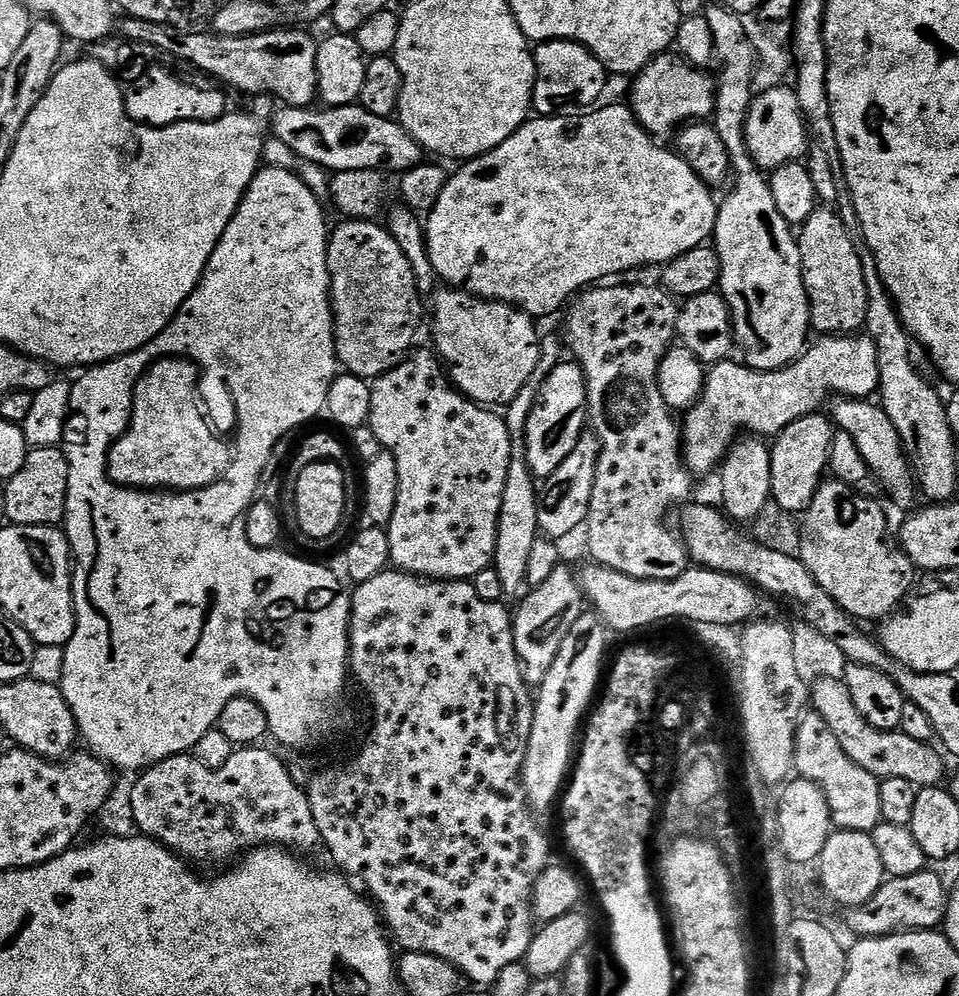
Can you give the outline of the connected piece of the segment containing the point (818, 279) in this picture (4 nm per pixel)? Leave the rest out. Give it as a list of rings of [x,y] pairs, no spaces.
[[[817,207],[814,214],[798,232],[800,257],[802,258],[802,274],[804,285],[808,291],[808,304],[812,308],[811,327],[820,334],[856,334],[864,328],[868,295],[866,294],[866,278],[862,274],[862,262],[858,262],[858,250],[852,241],[850,228],[844,225],[844,220],[831,207]]]

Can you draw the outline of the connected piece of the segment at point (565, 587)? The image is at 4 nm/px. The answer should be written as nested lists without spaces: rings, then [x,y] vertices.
[[[567,566],[556,568],[554,574],[542,582],[542,586],[532,588],[529,593],[528,597],[525,595],[519,601],[520,609],[515,609],[512,633],[516,656],[522,665],[522,675],[529,685],[538,686],[546,678],[550,666],[554,666],[562,642],[566,642],[574,626],[581,623],[583,616],[580,615],[586,607],[586,597],[577,573],[572,573]]]

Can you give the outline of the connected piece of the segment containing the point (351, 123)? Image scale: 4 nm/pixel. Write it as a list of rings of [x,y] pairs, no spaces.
[[[357,102],[347,104],[341,108],[329,108],[327,106],[313,106],[311,108],[289,108],[287,106],[277,107],[276,117],[270,124],[271,135],[278,142],[282,142],[294,154],[298,154],[310,164],[318,164],[329,173],[335,174],[342,171],[376,171],[383,174],[403,174],[412,168],[425,163],[426,152],[414,137],[405,130],[399,119],[370,114],[364,105]]]

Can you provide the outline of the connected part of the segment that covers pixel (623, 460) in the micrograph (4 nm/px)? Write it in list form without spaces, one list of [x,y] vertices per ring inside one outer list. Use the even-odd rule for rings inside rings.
[[[620,284],[617,288],[604,287],[608,286],[589,287],[567,305],[568,317],[562,331],[567,351],[568,348],[572,351],[571,359],[584,369],[584,377],[588,380],[586,412],[589,417],[593,416],[590,424],[601,442],[601,456],[586,521],[588,548],[595,563],[636,579],[676,579],[690,568],[690,557],[683,539],[664,519],[675,504],[684,506],[693,499],[694,476],[682,455],[682,432],[675,420],[677,417],[668,407],[666,398],[662,398],[658,378],[660,362],[677,339],[680,308],[672,293],[660,286]]]

